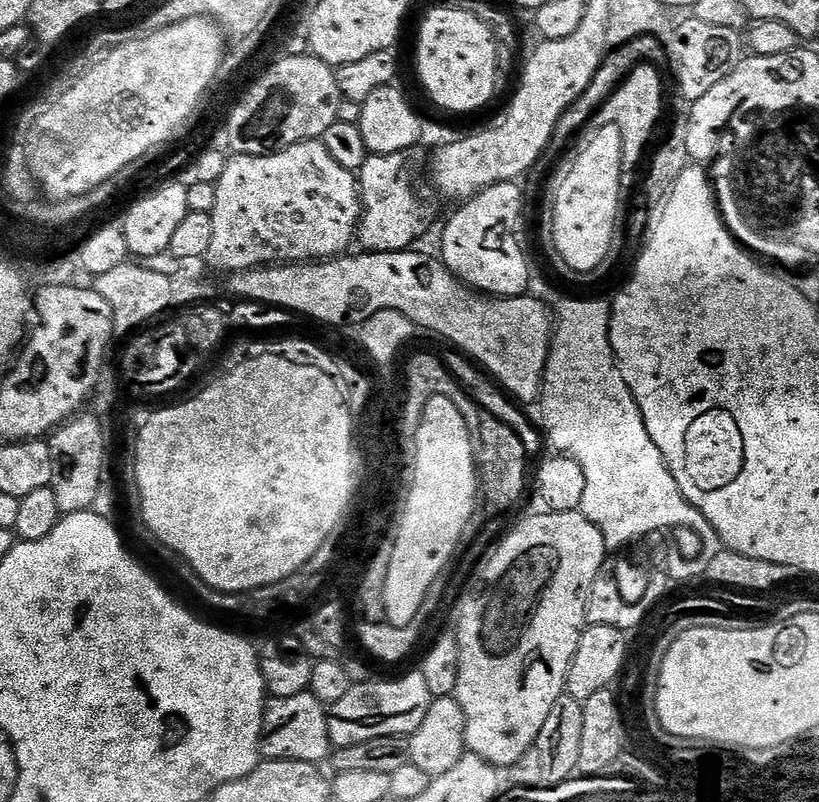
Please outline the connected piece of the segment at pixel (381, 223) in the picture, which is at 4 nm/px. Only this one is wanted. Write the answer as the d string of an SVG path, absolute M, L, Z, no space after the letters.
M417 146L398 150L398 154L369 155L358 174L360 185L360 226L358 244L365 253L406 252L432 228L436 208L424 197L429 153Z

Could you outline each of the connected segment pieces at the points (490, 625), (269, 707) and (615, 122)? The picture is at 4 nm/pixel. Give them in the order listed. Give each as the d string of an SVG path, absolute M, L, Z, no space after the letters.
M541 511L541 516L532 516L529 520L524 520L513 532L508 532L500 541L493 543L485 552L481 560L476 563L476 568L471 576L463 581L461 591L458 596L458 603L455 605L456 629L454 635L456 645L460 648L460 653L456 655L456 691L454 693L456 701L460 703L462 714L465 718L464 742L467 751L473 756L485 760L497 768L503 770L509 768L526 750L536 747L538 734L542 734L542 726L546 726L546 718L550 715L550 709L554 702L558 702L560 696L565 695L568 682L568 671L570 662L578 650L578 642L586 627L586 606L588 605L588 595L590 586L594 586L594 578L605 571L604 555L609 555L610 549L604 544L602 534L594 522L590 522L584 517L583 512L550 512Z
M311 692L294 694L294 698L272 698L265 703L262 734L260 735L260 754L264 760L293 760L320 766L323 765L323 760L325 763L329 759L333 748L328 729L326 706L322 702L318 702L318 698L314 698Z
M650 64L638 66L617 88L594 117L596 128L602 126L618 126L618 134L622 134L622 177L628 178L640 164L640 159L649 151L648 139L660 120L660 111L664 108L664 84L660 81L661 69Z

